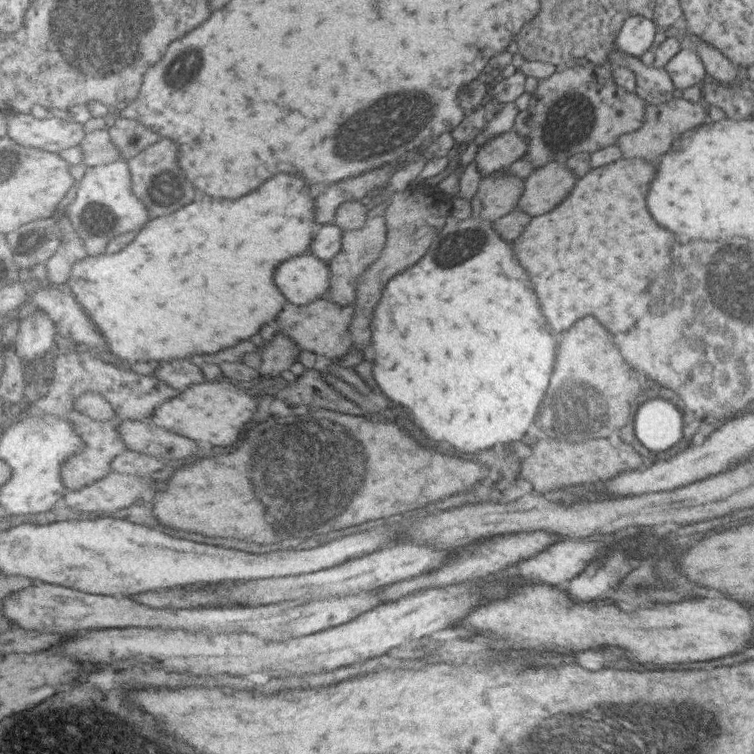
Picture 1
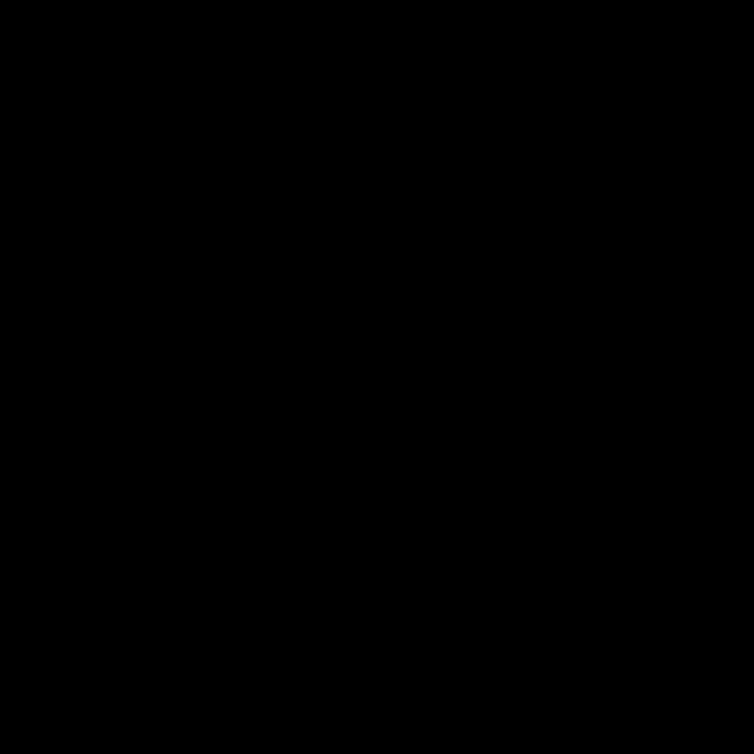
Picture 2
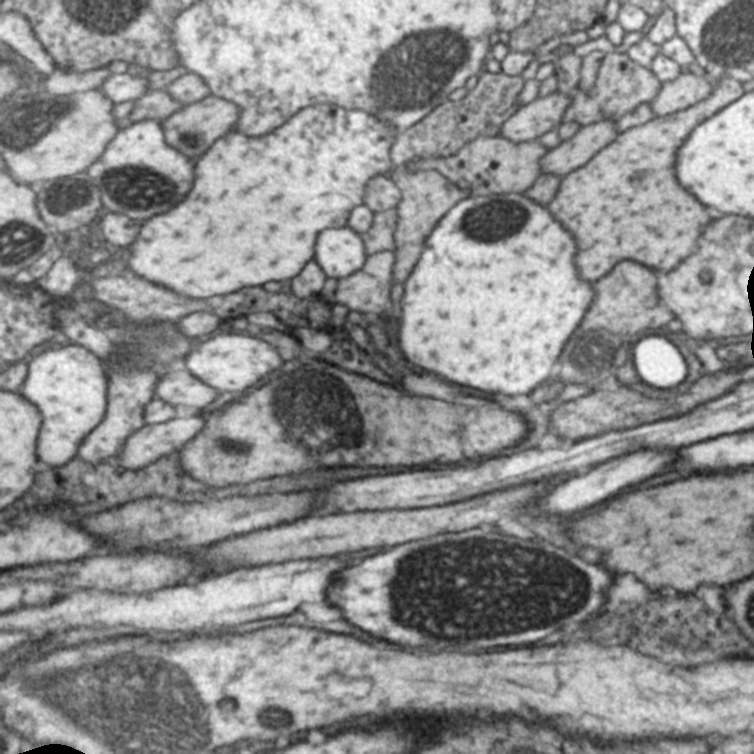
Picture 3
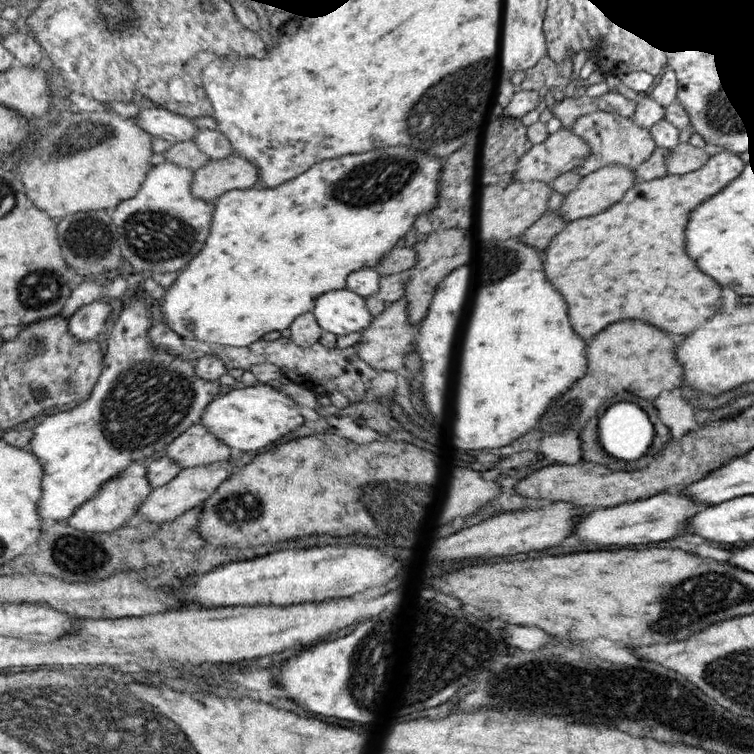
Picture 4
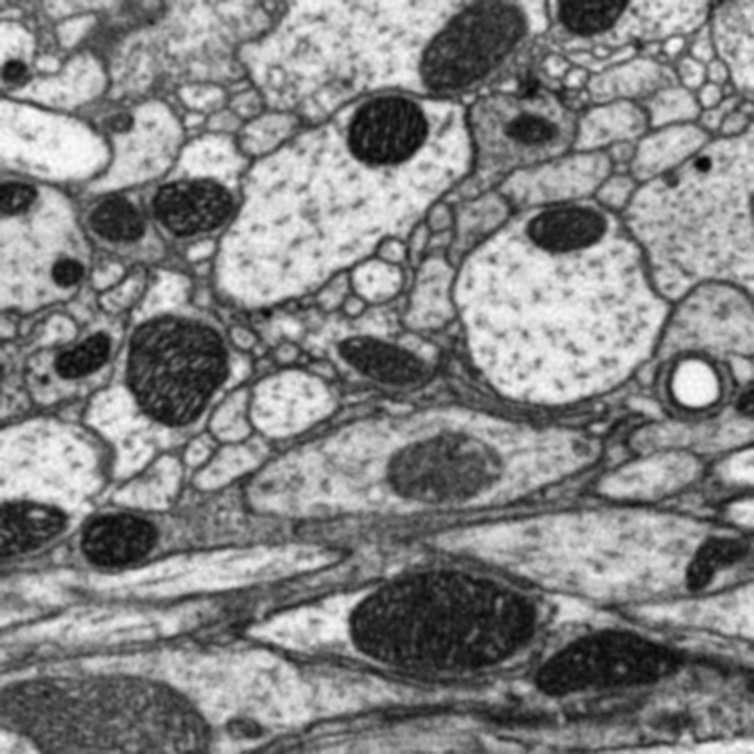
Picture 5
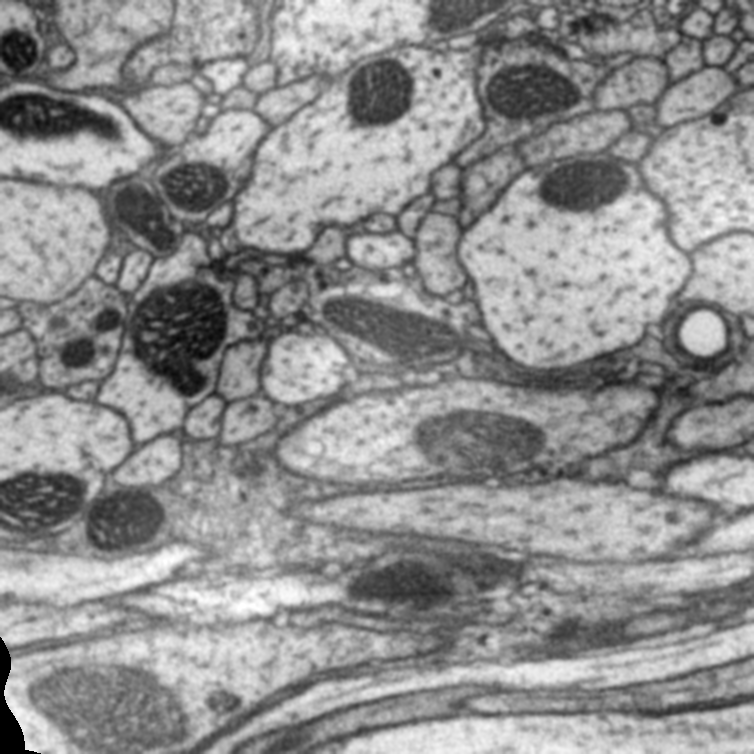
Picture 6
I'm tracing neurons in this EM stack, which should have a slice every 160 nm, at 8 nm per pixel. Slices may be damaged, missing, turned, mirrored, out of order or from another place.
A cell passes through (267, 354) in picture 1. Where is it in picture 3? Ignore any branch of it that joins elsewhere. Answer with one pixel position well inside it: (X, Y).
(313, 279)

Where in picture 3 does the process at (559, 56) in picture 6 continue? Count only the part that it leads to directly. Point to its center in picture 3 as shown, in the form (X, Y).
(494, 100)

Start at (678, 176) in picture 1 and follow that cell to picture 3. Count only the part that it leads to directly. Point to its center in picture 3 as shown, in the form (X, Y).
(747, 160)

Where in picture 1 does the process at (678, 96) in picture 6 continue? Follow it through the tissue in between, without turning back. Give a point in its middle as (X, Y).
(545, 188)

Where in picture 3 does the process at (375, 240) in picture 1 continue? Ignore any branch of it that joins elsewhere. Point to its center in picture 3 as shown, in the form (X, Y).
(383, 237)

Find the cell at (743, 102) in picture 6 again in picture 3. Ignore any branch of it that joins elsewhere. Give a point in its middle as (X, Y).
(623, 202)

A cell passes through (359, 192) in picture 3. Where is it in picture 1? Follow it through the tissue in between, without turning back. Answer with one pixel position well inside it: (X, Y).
(200, 278)

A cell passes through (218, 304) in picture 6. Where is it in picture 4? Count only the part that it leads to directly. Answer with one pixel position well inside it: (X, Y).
(146, 400)

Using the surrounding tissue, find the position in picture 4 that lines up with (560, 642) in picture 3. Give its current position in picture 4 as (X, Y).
(492, 699)

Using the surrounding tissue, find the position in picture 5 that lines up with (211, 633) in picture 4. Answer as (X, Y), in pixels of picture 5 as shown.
(233, 598)

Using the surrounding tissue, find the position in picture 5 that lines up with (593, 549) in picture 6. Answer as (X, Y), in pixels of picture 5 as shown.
(581, 584)

